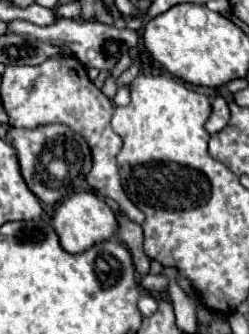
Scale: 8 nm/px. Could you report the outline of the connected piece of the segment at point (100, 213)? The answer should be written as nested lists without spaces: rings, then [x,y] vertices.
[[[79,192],[79,194],[71,194],[57,206],[53,216],[53,228],[59,234],[61,246],[69,254],[81,254],[89,250],[93,244],[109,240],[117,232],[117,218],[113,210],[105,204],[105,200],[97,198],[93,192]]]

